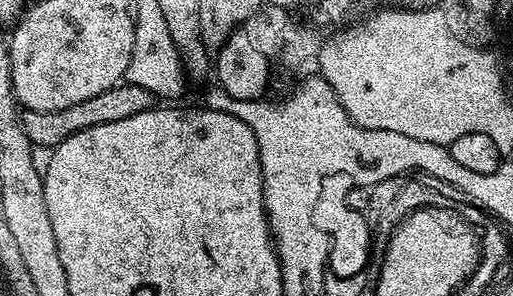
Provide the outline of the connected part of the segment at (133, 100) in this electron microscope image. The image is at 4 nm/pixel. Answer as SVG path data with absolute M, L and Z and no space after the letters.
M120 82L109 90L101 90L94 98L85 98L85 102L77 102L73 106L65 106L65 110L26 110L21 115L21 126L29 142L36 149L54 150L65 142L65 138L73 138L81 130L89 130L93 126L105 126L105 122L121 122L124 118L133 118L133 114L145 114L156 107L157 97L142 86Z

